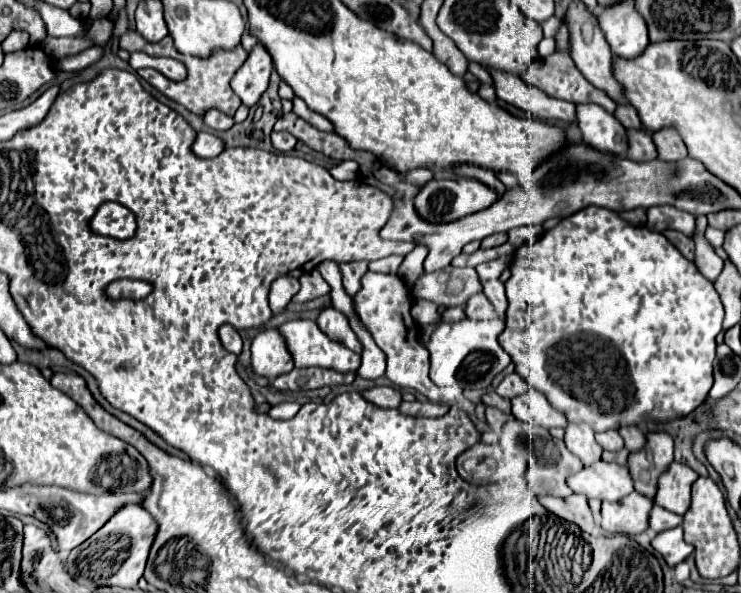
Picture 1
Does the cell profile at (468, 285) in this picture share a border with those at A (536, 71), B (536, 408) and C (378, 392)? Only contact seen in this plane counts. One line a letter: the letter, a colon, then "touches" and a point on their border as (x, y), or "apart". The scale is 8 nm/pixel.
A: apart
B: apart
C: apart

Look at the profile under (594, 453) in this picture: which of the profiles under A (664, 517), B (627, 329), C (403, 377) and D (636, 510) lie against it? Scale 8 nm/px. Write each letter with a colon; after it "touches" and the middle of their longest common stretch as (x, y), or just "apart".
A: apart
B: touches (584, 423)
C: apart
D: apart

